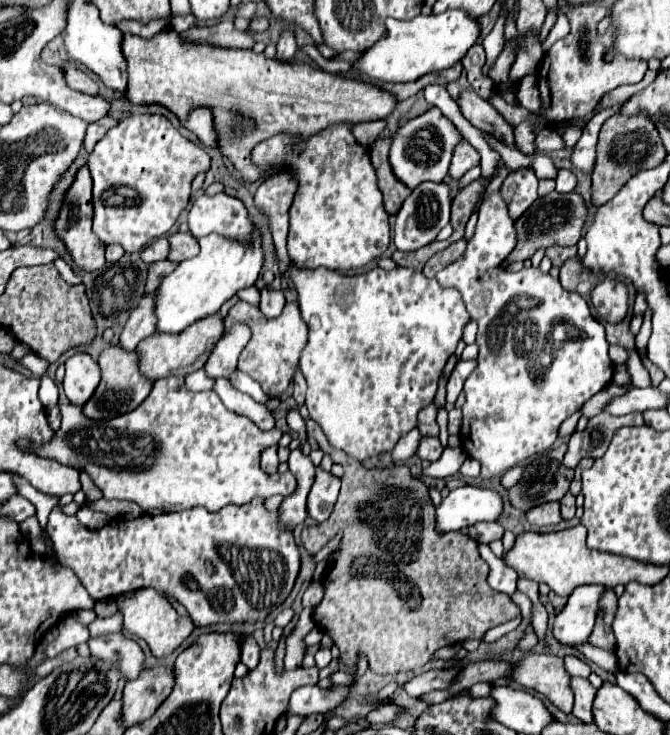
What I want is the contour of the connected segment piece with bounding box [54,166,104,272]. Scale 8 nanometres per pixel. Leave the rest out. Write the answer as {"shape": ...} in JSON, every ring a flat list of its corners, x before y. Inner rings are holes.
{"shape":[[82,166,76,172,72,186,64,192,58,218,54,220,54,230,58,238,64,242,68,254,72,256,78,268,86,272,94,272,104,266,104,244,92,232,92,180,90,180,90,172,86,166]]}

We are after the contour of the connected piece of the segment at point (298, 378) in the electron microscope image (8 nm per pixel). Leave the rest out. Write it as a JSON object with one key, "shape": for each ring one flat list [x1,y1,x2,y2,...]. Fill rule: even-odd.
{"shape":[[300,372,294,374,294,400,302,406,304,404,304,394,306,394,306,380]]}

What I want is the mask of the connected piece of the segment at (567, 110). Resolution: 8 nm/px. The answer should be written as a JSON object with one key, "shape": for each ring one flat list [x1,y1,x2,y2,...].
{"shape":[[586,4,568,8,566,16,570,22,570,34,554,42,554,46,544,56,538,74,542,106,536,112,536,116,544,124,564,124,574,118,588,118,598,100,602,98,602,94,622,84,636,84,644,78,648,70,644,60,628,60,624,56,614,56,610,62,604,60,610,36,606,36,606,40,598,40,596,24,598,20,602,20,602,16,606,16,606,12,608,8,604,6,586,6]]}

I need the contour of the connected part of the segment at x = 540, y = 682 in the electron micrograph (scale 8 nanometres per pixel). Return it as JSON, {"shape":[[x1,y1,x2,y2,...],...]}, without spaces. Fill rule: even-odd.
{"shape":[[530,652,524,656,524,660,516,664,512,678,518,684,544,694,566,714,572,712,574,694,570,692,570,684,568,684,570,676,564,670,562,658,544,652,542,654]]}

